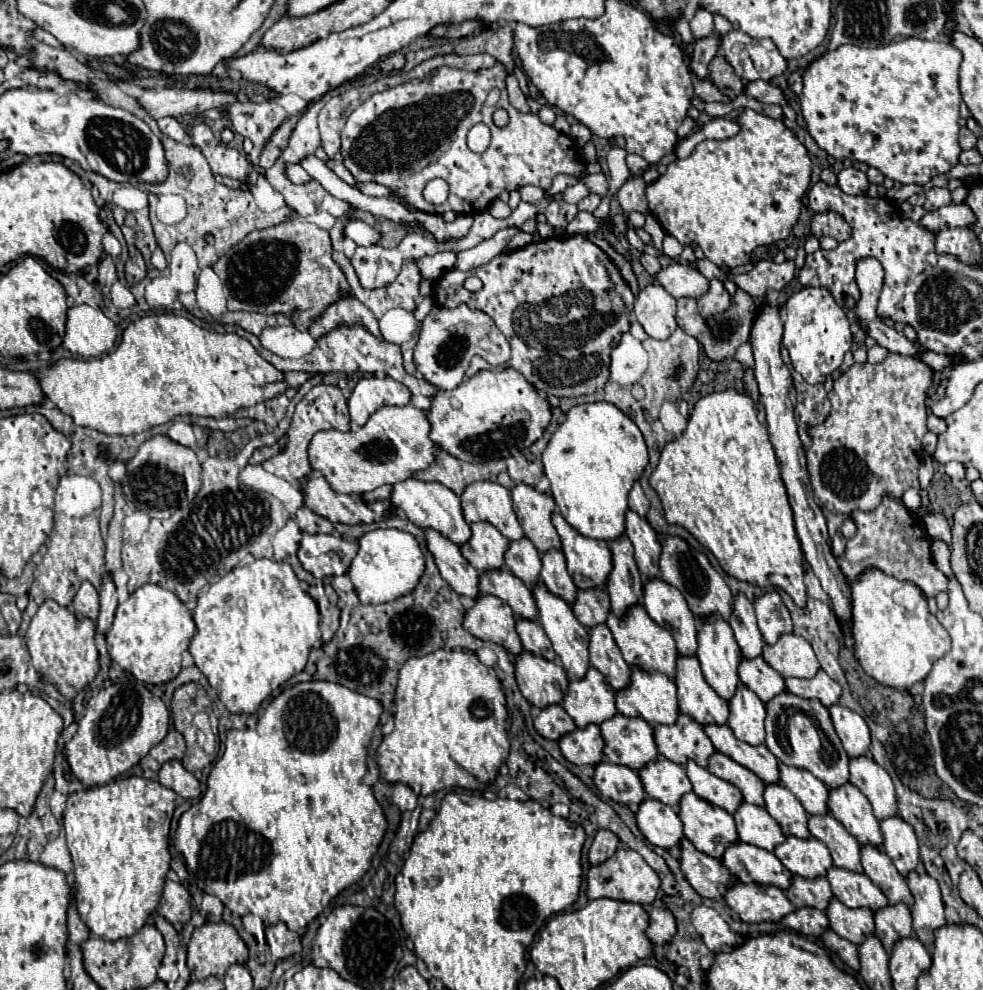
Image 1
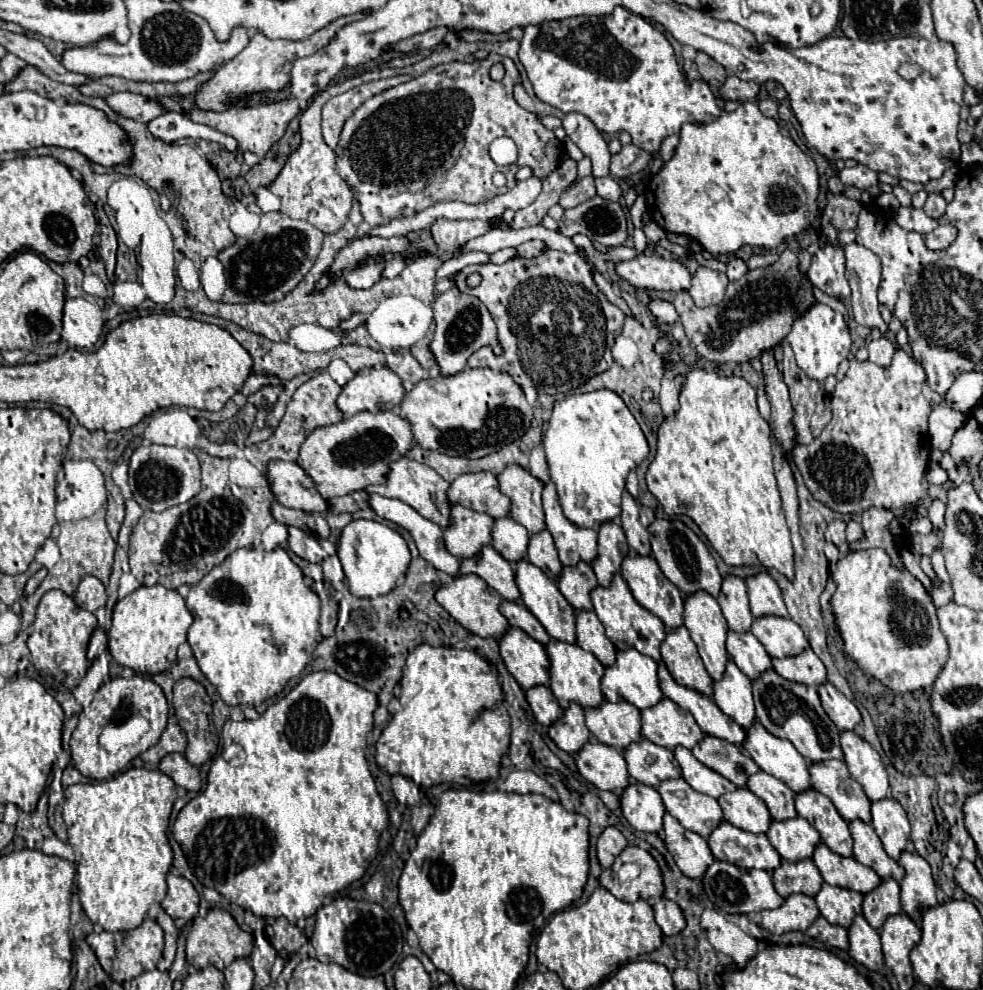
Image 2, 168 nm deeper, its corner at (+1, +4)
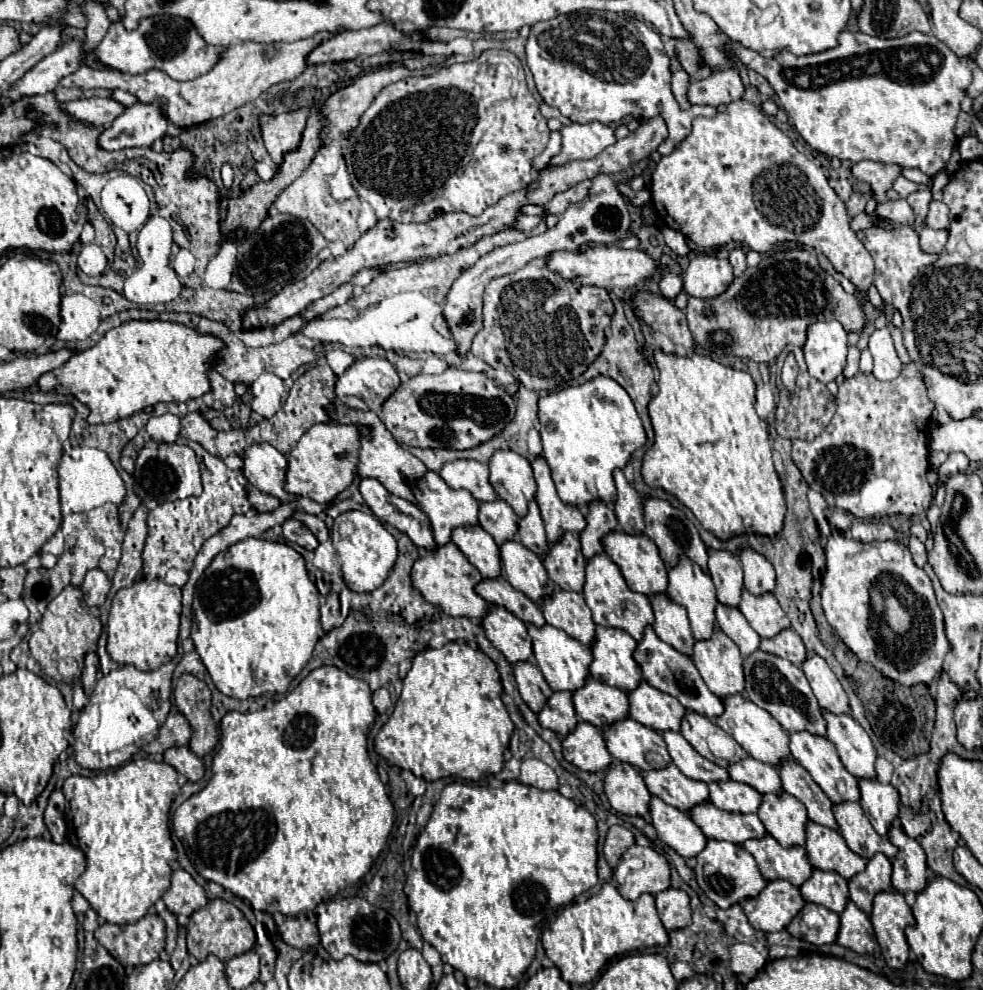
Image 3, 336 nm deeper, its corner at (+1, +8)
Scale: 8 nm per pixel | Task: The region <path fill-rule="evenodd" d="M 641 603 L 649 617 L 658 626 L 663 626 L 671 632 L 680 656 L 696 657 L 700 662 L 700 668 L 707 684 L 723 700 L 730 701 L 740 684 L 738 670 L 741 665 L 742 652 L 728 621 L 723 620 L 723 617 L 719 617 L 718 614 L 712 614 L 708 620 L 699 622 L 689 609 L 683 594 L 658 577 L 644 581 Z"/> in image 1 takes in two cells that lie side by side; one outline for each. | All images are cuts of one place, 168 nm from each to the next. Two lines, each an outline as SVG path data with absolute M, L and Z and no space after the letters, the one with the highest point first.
M658 577L646 579L641 603L658 626L671 632L680 656L696 657L700 622L677 588Z
M712 614L708 620L699 624L697 634L698 648L696 658L700 662L700 668L707 684L717 692L723 700L730 701L735 696L736 688L739 687L739 666L741 665L742 652L735 640L735 635L728 621L723 620L718 614Z

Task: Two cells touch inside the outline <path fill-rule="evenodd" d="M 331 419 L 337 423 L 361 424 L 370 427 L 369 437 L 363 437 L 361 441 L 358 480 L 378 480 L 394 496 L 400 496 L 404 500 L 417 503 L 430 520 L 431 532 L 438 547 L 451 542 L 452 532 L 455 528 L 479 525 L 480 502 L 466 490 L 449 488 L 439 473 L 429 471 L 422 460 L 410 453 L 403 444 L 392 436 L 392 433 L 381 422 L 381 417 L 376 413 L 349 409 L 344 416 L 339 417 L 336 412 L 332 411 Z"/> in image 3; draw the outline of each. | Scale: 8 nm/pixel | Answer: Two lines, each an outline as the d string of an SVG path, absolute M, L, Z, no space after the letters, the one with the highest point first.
M349 409L344 416L339 417L336 412L332 411L331 419L337 423L361 424L370 427L369 437L363 437L361 441L360 463L358 463L358 480L374 479L378 480L388 492L394 496L400 496L404 500L416 503L414 488L415 484L422 479L426 472L429 472L426 464L419 458L405 449L392 433L384 427L381 417L372 411L358 411Z
M426 472L418 484L415 484L414 494L417 505L430 520L431 532L438 547L451 542L452 532L455 528L479 525L480 502L466 490L449 488L437 472Z

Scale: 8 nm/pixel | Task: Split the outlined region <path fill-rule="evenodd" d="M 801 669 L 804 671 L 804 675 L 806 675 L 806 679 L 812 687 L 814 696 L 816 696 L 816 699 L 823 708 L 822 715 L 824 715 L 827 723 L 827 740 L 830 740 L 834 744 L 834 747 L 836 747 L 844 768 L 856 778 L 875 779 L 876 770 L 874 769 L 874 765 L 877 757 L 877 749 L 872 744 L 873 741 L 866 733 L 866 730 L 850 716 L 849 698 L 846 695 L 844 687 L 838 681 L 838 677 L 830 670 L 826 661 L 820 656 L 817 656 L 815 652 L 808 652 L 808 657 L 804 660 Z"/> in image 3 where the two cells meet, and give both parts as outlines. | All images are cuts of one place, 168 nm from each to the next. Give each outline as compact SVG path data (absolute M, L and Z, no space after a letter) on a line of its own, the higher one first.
M808 652L801 669L823 710L850 715L848 695L824 659L815 652Z
M822 709L826 719L827 740L830 740L842 765L859 779L875 779L877 749L866 730L849 714L832 714Z

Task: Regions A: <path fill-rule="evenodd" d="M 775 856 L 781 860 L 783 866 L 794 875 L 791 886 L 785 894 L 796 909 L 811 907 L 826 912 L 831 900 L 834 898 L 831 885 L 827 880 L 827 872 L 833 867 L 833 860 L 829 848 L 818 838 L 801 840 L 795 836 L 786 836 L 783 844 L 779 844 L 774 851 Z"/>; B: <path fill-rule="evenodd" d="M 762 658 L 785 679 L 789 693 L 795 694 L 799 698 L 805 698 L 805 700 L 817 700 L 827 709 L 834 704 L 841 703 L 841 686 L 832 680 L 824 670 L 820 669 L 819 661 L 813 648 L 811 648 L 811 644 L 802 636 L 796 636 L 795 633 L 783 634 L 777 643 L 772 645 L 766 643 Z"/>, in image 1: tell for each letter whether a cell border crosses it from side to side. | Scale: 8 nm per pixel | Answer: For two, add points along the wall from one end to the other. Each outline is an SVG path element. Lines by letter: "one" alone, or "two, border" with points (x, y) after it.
A: two, border (794, 875), (800, 875), (808, 879), (820, 876), (825, 877)
B: two, border (820, 669), (808, 678), (787, 677), (785, 679)

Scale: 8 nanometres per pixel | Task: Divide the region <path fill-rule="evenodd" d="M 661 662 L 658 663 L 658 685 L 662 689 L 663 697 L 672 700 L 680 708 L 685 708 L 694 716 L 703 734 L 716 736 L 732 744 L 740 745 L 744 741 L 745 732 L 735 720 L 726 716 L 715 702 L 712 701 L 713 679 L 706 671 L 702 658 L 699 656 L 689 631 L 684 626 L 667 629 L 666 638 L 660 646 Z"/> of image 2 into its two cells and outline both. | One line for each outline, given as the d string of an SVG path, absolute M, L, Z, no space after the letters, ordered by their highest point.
M684 626L667 629L660 653L661 661L666 663L676 682L711 698L713 679L706 671L698 649Z
M663 661L657 663L658 685L662 689L663 697L688 710L703 734L716 736L736 745L744 741L744 729L735 720L730 719L730 716L726 716L711 698L676 682L666 663Z

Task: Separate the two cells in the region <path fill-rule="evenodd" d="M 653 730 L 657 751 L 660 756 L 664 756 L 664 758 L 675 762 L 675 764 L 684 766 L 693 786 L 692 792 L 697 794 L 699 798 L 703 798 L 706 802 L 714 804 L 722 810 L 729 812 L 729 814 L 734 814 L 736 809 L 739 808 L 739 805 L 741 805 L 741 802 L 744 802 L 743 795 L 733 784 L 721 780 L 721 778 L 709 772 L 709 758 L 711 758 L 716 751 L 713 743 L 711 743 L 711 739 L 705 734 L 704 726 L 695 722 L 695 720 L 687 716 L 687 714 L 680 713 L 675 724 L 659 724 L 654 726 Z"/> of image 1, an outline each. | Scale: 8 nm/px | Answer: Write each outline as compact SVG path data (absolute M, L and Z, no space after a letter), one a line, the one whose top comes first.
M680 713L675 724L659 724L653 730L660 756L684 767L688 760L694 760L701 768L708 769L709 758L716 751L704 726L693 718Z
M688 760L684 768L691 780L692 792L706 802L714 804L729 814L734 814L741 802L744 802L743 795L738 788L711 774L709 769L701 768L694 760Z

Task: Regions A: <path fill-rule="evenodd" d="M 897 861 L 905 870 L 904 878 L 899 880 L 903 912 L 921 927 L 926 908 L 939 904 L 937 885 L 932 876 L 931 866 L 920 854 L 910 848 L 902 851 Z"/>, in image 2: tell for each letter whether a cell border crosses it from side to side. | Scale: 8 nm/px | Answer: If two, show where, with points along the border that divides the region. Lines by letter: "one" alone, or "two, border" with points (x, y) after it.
A: one

